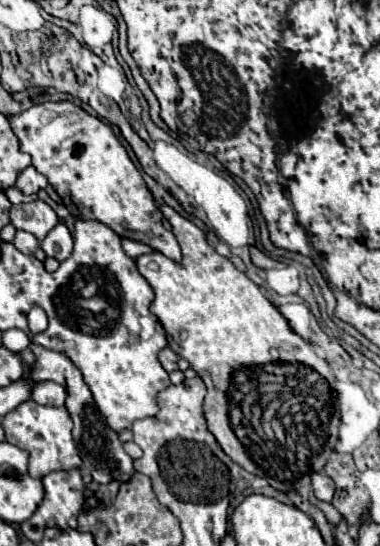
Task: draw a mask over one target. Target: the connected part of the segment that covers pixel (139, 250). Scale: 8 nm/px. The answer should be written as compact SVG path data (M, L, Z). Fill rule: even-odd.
M123 239L123 249L129 257L139 257L139 255L145 255L145 253L151 253L153 249L141 241L133 241L133 239Z

